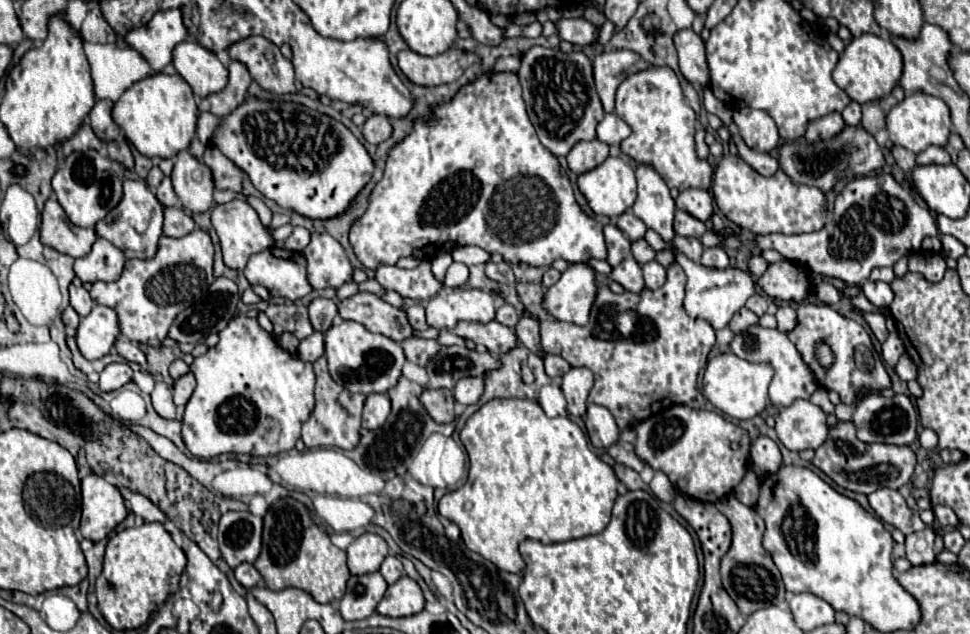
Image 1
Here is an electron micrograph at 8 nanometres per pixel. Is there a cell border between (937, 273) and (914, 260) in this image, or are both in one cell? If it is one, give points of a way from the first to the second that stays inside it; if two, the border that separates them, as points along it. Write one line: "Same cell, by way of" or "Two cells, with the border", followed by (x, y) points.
Same cell, by way of (930, 261)

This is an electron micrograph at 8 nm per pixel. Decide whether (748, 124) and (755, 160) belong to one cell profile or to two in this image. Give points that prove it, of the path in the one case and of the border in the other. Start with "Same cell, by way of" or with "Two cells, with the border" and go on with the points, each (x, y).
Two cells, with the border (733, 122), (737, 124), (740, 136), (749, 149), (770, 153)

